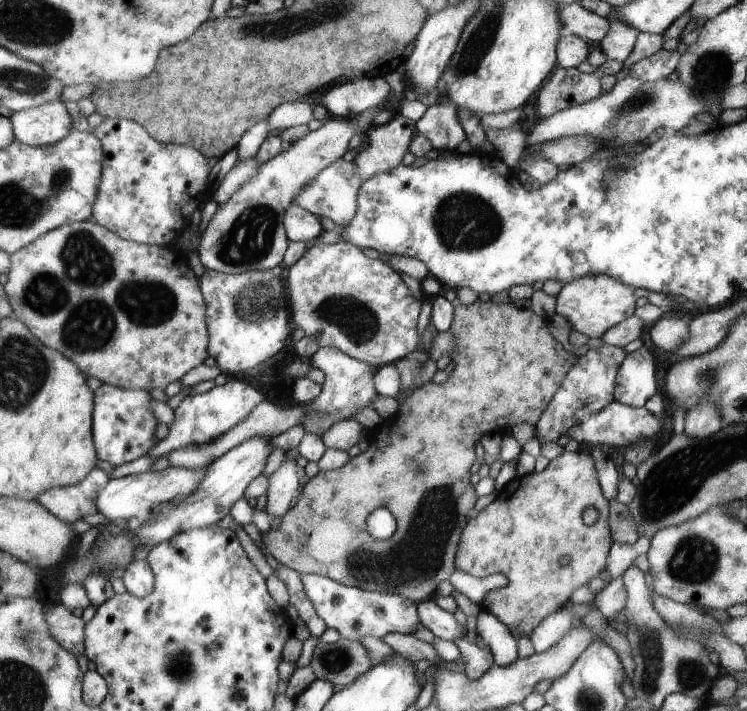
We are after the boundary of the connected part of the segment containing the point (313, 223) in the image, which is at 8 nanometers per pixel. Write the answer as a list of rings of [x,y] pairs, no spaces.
[[[294,203],[288,208],[283,220],[290,241],[310,243],[313,243],[314,239],[324,232],[320,222],[321,219],[314,213]]]

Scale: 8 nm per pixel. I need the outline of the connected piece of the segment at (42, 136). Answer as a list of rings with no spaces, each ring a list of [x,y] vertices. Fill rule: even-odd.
[[[56,101],[13,112],[15,138],[35,147],[58,143],[72,130],[72,116],[65,103]]]

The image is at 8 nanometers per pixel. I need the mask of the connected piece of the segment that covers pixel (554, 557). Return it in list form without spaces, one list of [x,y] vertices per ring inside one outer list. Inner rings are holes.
[[[580,449],[564,451],[552,459],[542,472],[533,471],[528,475],[514,477],[483,511],[471,514],[470,522],[464,527],[454,569],[478,578],[496,572],[508,578],[507,586],[490,590],[484,596],[482,608],[489,610],[505,624],[516,640],[519,637],[530,638],[540,622],[562,609],[580,586],[595,579],[607,568],[613,539],[608,526],[608,510],[604,510],[604,494],[600,490],[594,460],[582,460],[582,456],[590,458],[590,454],[582,454]],[[588,506],[594,506],[599,512],[599,519],[591,526],[584,524],[580,516]]]

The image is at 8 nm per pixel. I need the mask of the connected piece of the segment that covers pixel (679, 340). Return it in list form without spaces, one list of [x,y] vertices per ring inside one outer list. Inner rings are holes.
[[[659,318],[650,330],[652,340],[658,348],[672,351],[689,339],[689,324],[682,318]]]

